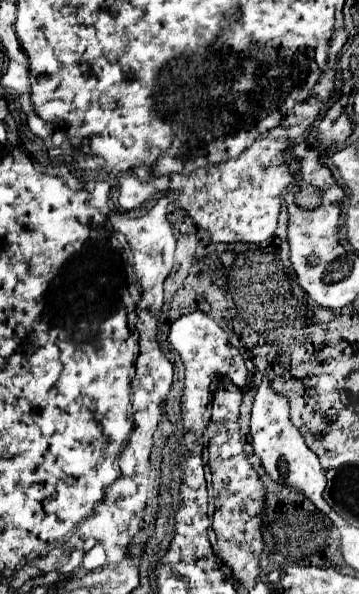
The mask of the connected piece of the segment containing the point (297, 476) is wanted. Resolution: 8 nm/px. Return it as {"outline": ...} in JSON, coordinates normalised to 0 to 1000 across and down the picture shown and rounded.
{"outline":[[[733,640],[716,653],[705,690],[699,690],[699,737],[710,764],[727,771],[727,785],[738,795],[777,815],[805,818],[838,832],[850,832],[894,862],[922,862],[911,845],[900,842],[900,822],[905,822],[905,795],[889,781],[889,771],[877,761],[866,761],[833,731],[833,724],[805,707],[805,680],[799,670],[760,660],[749,653],[749,643]]]}

